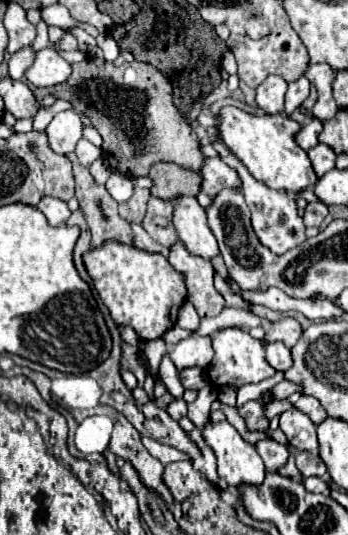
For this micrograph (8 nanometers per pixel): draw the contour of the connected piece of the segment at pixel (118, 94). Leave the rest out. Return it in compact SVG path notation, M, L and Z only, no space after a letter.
M91 60L73 64L73 74L65 84L53 88L39 88L39 98L55 94L69 100L77 112L83 112L103 138L103 156L113 170L123 176L147 176L149 168L157 162L173 162L191 172L199 172L205 156L191 124L173 104L171 82L151 64L133 62L121 68L109 64L97 68Z

